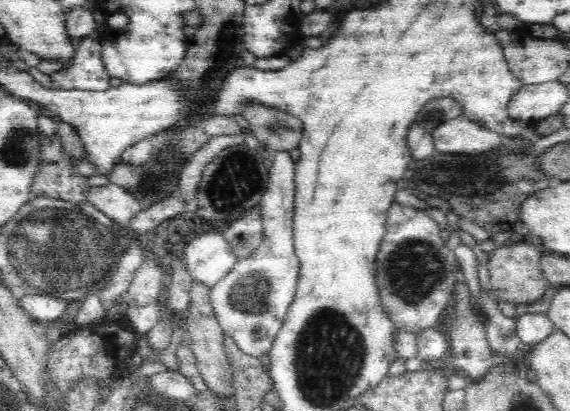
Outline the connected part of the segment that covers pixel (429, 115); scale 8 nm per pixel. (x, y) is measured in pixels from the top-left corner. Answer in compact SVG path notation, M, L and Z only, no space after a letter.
M452 98L431 100L423 106L415 116L415 123L428 132L437 126L462 115L460 103Z

